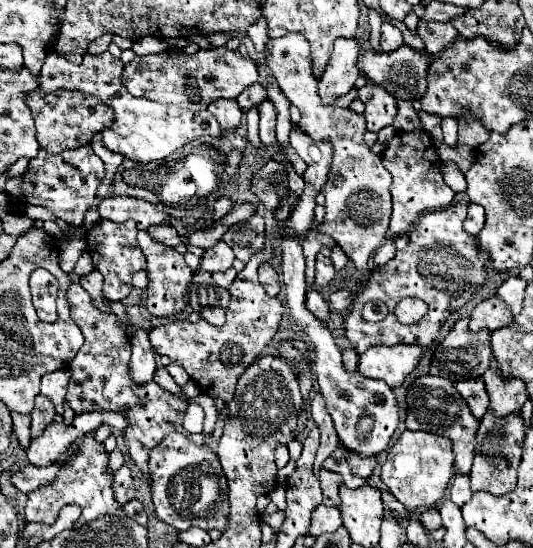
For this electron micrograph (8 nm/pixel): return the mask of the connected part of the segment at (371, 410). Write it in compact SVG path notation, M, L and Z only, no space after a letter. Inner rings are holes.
M295 240L281 242L281 256L283 256L283 284L287 294L287 304L291 308L291 316L301 330L309 336L315 352L315 374L319 382L319 390L325 396L327 410L333 418L335 430L339 434L339 442L361 456L375 456L383 452L399 424L399 408L393 396L393 390L383 380L371 380L361 374L345 372L342 363L342 353L329 332L329 328L319 322L311 310L307 310L305 294L305 256L301 244Z

